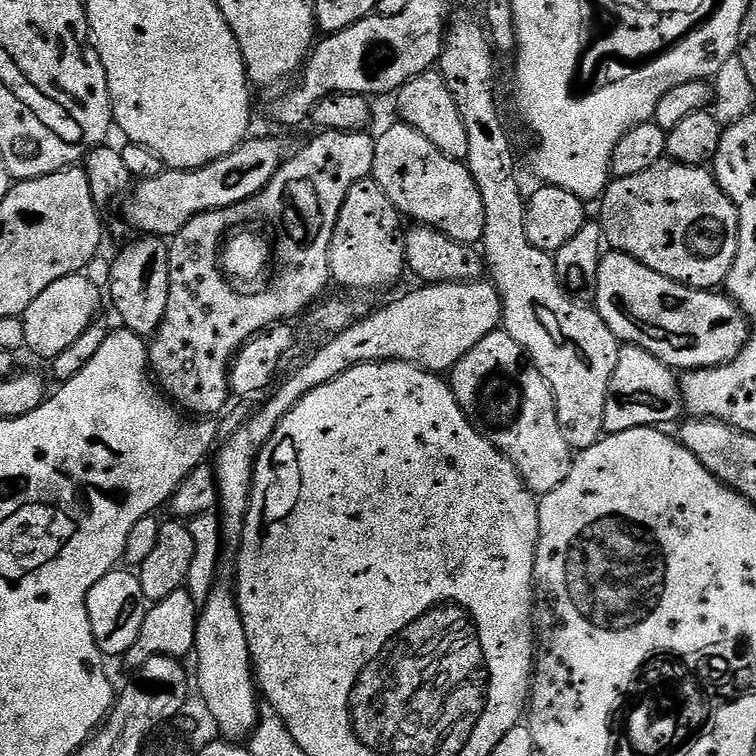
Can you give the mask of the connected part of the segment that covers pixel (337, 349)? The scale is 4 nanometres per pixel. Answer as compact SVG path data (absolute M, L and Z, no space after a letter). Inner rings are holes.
M487 279L466 280L463 284L424 284L417 292L408 292L369 316L361 315L346 330L329 335L325 339L328 341L305 364L298 365L292 377L273 396L224 445L219 445L214 471L223 543L239 545L252 497L252 470L258 454L274 434L278 422L282 422L285 414L310 394L310 390L338 378L356 364L377 364L383 360L417 364L437 374L451 373L454 365L470 354L486 334L501 327L503 314L496 285Z

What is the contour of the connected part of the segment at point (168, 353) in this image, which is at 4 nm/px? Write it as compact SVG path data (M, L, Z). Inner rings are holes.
M335 130L321 131L319 134L316 134L320 136L314 137L313 140L309 142L309 144L302 145L301 148L298 149L297 152L293 154L293 156L291 153L291 155L289 155L287 159L285 159L283 163L281 163L279 170L277 170L274 176L270 178L270 182L268 183L268 185L266 185L266 187L262 189L262 191L260 191L258 195L253 196L252 199L250 200L243 200L243 202L241 202L240 204L235 204L234 206L230 206L229 208L219 208L218 210L210 210L209 212L203 212L202 214L198 214L194 218L190 218L190 222L186 222L186 226L182 226L182 230L178 230L178 234L176 236L171 237L171 239L168 240L168 265L170 266L170 286L168 287L168 297L166 298L166 314L164 315L164 317L162 318L162 322L158 326L156 335L151 337L150 343L148 344L148 362L149 362L151 371L154 373L155 379L158 381L159 387L163 389L163 391L167 393L167 395L171 397L171 399L175 401L175 403L179 405L179 407L183 409L185 413L195 414L197 417L200 417L200 418L215 417L217 415L215 412L222 411L224 408L224 403L226 403L227 400L230 400L230 389L228 386L228 370L232 366L232 359L236 357L236 353L239 352L240 349L243 348L244 345L247 344L248 341L251 340L253 336L259 336L260 333L268 331L269 328L281 322L292 322L292 319L294 319L295 316L301 315L300 317L303 317L305 313L307 313L309 309L311 309L313 305L315 305L317 301L319 301L321 297L323 297L325 293L327 293L324 291L327 290L328 284L330 285L330 281L332 280L332 271L330 270L330 242L332 241L332 235L334 234L334 226L338 222L338 214L342 210L342 202L346 202L346 194L350 194L350 186L354 186L354 182L358 182L359 180L367 180L372 175L376 141L375 139L373 139L371 135L368 137L367 136L368 134L369 133L364 130L357 130L355 132L338 132ZM259 216L261 216L261 218L264 220L269 220L269 222L272 223L274 227L276 227L276 248L274 244L274 270L276 266L276 277L273 278L272 285L270 285L269 288L265 290L265 292L256 292L253 294L253 296L251 296L251 294L248 292L239 292L239 290L236 289L239 287L237 287L237 285L233 283L233 281L229 279L229 277L224 275L224 269L220 263L220 258L218 253L221 251L222 241L225 239L225 237L229 235L229 233L231 233L233 230L239 229L241 226L247 225L249 222L252 222L248 220L258 219Z

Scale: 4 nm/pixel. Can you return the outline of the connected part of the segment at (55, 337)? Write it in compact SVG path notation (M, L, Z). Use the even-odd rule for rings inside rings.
M77 274L58 278L58 282L46 286L46 290L42 290L42 294L38 294L38 298L34 298L34 302L30 302L30 306L24 311L24 348L41 356L44 362L50 362L55 356L62 354L62 350L71 346L82 334L82 330L86 330L86 326L97 319L100 292L96 289L95 282L86 277L87 275Z

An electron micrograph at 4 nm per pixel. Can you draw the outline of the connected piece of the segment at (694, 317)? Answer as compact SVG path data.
M608 250L601 255L594 307L617 340L654 354L667 368L673 370L717 368L719 364L729 364L748 340L747 318L723 291L679 284L658 274L658 270L650 270L650 266L638 262L625 252Z

